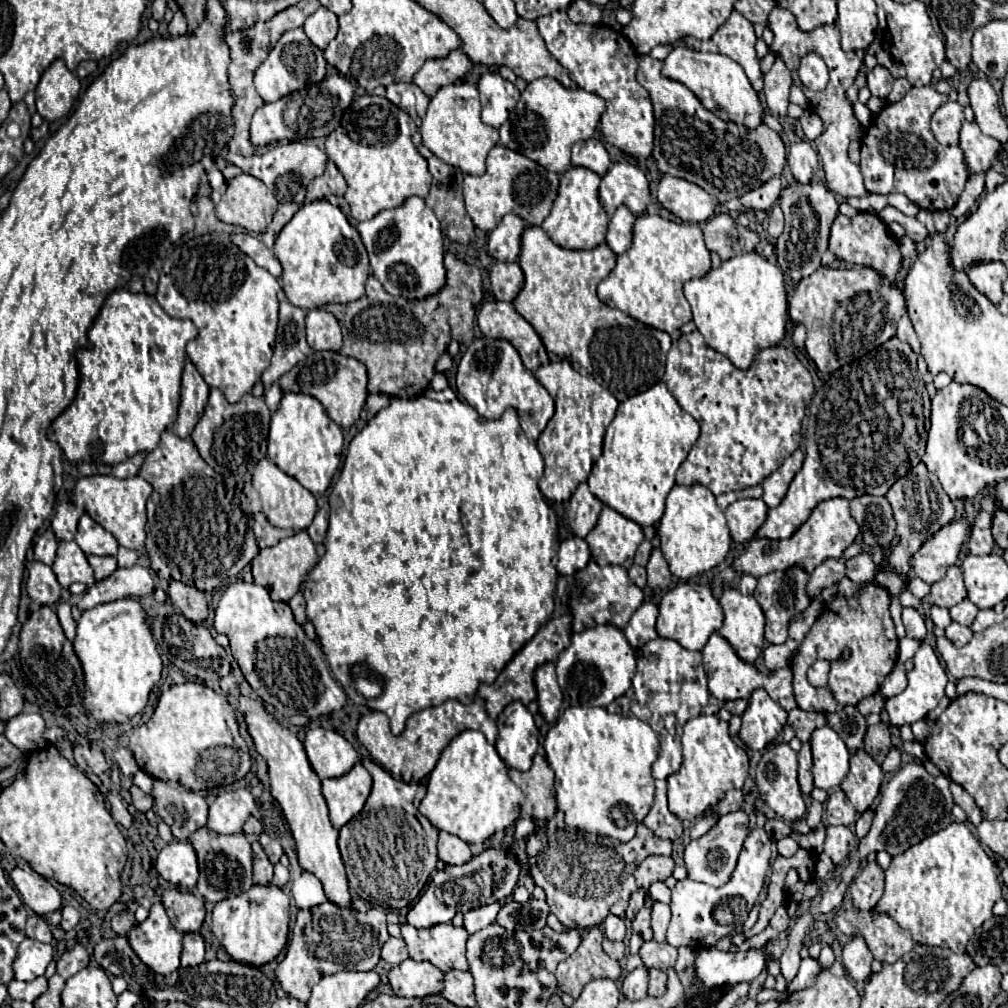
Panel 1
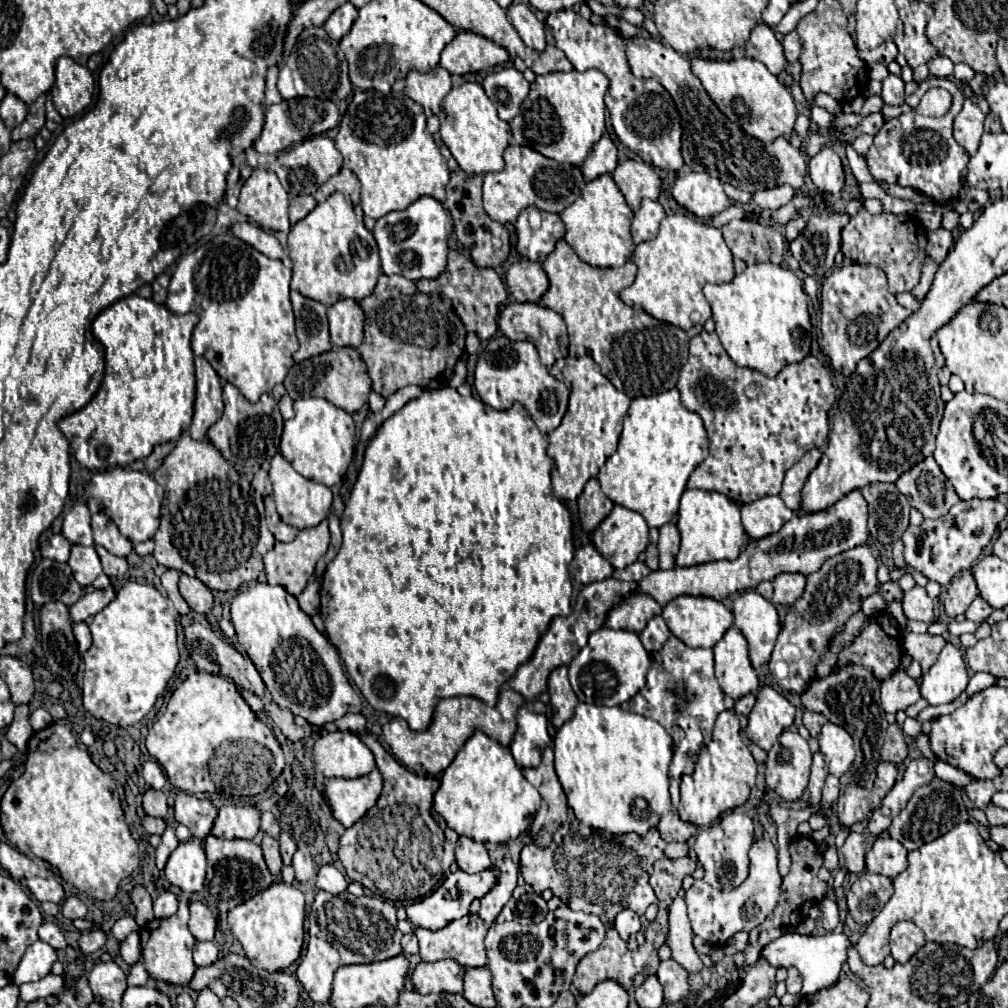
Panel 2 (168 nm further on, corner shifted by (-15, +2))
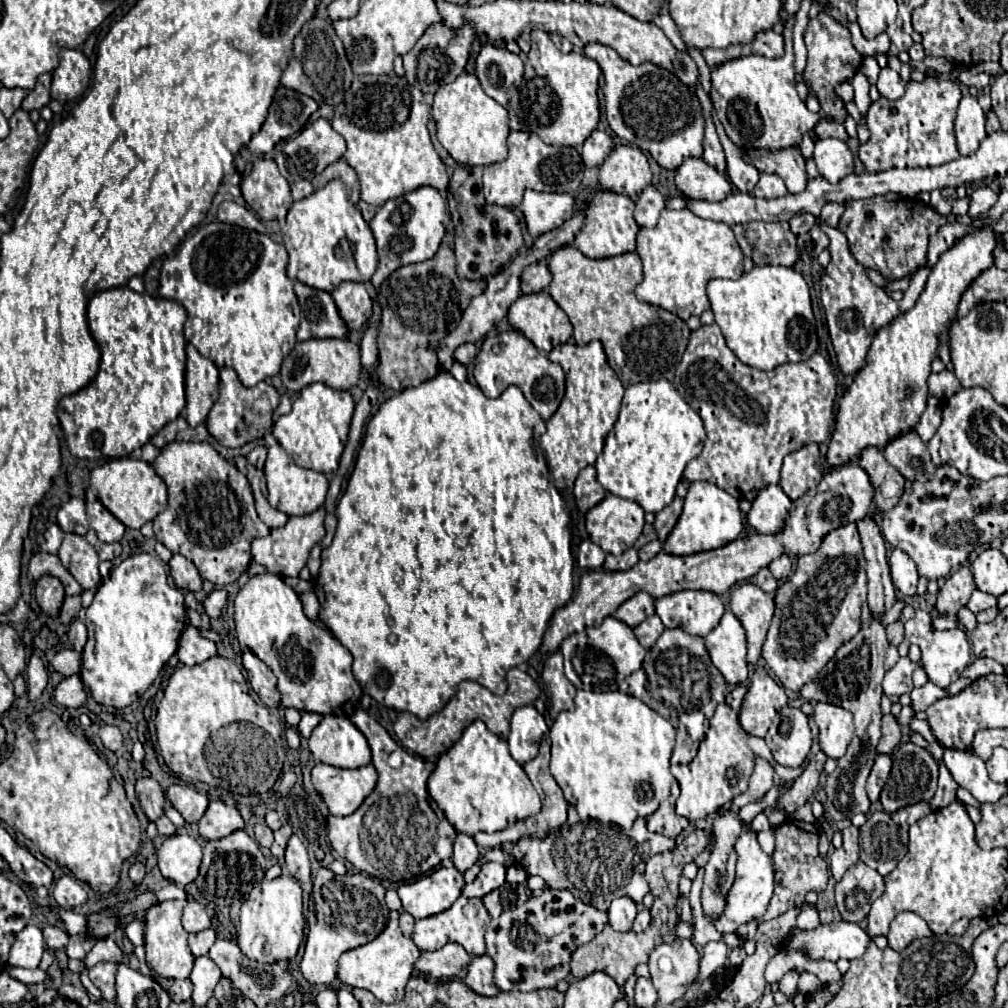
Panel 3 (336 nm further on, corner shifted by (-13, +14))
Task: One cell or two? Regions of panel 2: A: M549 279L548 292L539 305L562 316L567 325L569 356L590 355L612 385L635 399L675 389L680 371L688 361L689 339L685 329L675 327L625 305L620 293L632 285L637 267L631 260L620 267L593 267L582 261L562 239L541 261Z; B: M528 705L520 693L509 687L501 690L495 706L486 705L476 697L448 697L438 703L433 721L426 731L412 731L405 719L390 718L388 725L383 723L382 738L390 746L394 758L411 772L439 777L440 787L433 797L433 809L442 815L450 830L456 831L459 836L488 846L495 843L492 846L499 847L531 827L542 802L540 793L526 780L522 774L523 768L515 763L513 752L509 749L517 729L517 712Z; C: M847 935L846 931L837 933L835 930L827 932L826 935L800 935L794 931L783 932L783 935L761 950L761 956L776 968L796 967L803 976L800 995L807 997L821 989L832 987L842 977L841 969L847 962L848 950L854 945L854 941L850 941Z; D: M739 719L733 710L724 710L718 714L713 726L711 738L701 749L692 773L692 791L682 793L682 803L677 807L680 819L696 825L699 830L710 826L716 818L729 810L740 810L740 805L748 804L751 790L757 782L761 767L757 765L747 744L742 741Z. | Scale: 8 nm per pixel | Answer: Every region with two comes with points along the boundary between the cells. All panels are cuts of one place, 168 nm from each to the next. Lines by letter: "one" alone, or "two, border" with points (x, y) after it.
A: one
B: two, border (508, 746), (501, 744), (485, 732), (477, 729), (463, 743), (439, 777)
C: one
D: one

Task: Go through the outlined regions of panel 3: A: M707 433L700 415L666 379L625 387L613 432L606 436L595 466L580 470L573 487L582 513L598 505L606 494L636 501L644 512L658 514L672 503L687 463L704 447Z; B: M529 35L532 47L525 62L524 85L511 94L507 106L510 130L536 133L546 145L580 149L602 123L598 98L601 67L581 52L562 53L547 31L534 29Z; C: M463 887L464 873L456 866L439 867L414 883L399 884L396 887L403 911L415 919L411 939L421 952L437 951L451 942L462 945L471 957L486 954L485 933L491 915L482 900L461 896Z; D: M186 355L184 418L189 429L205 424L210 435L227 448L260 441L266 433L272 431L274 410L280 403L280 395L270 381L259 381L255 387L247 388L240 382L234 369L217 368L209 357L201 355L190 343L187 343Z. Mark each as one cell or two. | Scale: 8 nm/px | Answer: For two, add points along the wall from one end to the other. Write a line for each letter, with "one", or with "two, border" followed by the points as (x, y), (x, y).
A: two, border (595, 466), (597, 482), (607, 493)
B: one
C: two, border (460, 895), (448, 908), (436, 914), (415, 920)
D: two, border (219, 368), (217, 399), (209, 409), (204, 421), (205, 423)

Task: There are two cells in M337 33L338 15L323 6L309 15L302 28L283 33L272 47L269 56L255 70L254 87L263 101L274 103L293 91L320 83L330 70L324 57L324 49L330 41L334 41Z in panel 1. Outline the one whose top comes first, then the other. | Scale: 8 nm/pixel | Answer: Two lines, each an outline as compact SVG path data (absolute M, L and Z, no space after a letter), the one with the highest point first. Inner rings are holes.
M319 7L315 13L309 15L302 28L309 41L318 49L324 50L337 36L338 15L326 7Z
M303 28L286 31L272 47L269 56L255 70L254 87L265 103L279 99L314 83L320 83L330 70L324 50L318 49L305 35Z

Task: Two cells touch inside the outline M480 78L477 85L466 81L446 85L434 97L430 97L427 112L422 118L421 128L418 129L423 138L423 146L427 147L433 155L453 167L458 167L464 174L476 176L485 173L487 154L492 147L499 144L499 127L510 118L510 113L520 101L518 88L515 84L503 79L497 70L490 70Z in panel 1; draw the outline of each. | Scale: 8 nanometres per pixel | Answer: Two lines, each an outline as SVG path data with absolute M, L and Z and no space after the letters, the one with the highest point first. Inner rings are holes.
M490 70L480 78L476 87L482 106L482 121L499 130L520 101L520 91L515 84L503 79L497 70Z
M458 81L446 85L430 97L427 112L422 118L422 144L445 163L458 167L464 174L481 176L486 171L487 154L499 144L498 129L482 121L479 90L475 84Z

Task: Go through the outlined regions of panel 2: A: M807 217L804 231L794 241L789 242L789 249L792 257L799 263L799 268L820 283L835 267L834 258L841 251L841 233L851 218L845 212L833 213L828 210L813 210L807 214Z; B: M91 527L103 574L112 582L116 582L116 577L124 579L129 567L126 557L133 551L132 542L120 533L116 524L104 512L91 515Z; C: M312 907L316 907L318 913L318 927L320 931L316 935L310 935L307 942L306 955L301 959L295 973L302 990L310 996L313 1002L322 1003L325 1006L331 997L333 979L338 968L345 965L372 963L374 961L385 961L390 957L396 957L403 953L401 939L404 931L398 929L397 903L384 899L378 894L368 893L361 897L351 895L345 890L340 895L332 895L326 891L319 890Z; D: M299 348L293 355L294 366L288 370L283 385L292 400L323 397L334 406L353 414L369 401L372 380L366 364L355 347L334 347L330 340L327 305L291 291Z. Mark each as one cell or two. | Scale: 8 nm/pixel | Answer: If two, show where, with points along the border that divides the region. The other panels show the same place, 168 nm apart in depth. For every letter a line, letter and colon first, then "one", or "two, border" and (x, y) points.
A: one
B: two, border (94, 545), (101, 544), (113, 554), (125, 558)
C: one
D: two, border (333, 346), (330, 350), (317, 353), (295, 363)

